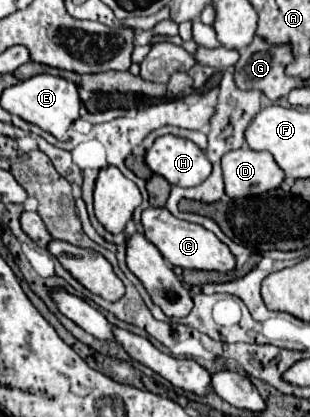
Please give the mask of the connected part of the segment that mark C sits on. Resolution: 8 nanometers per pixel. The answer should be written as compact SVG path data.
M153 207L145 209L141 213L141 227L143 227L143 235L161 251L161 255L173 267L207 269L207 271L221 271L221 273L229 273L235 267L235 257L231 255L229 247L221 243L211 231L207 231L197 223L177 219L167 209L153 209Z

